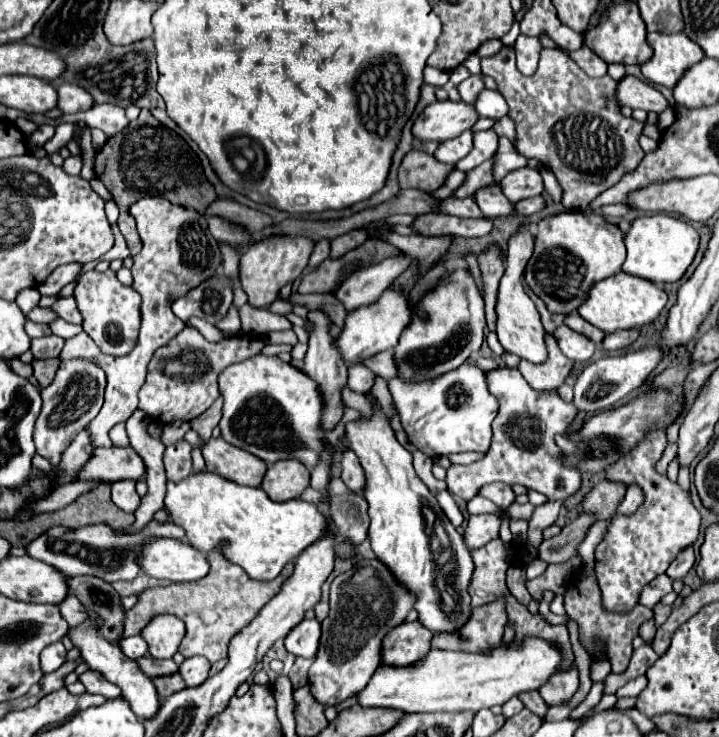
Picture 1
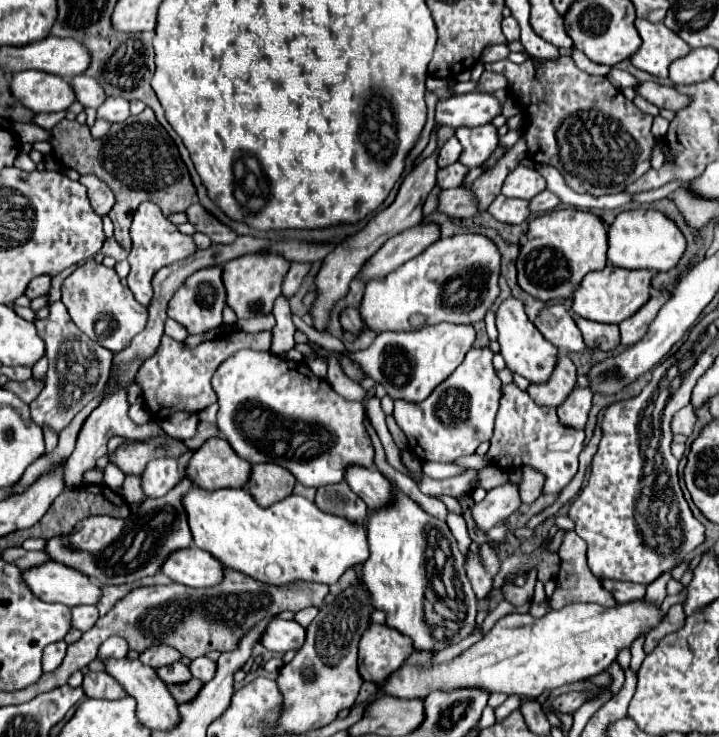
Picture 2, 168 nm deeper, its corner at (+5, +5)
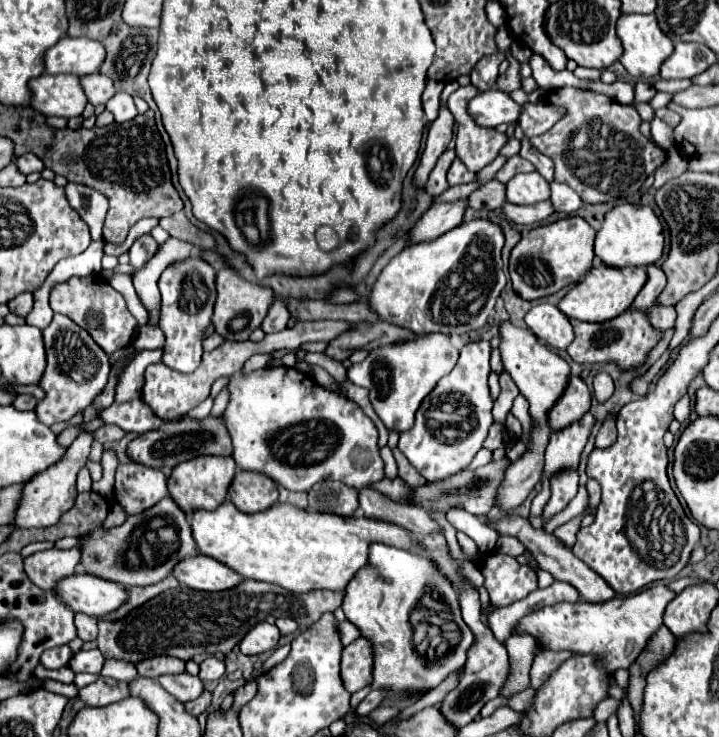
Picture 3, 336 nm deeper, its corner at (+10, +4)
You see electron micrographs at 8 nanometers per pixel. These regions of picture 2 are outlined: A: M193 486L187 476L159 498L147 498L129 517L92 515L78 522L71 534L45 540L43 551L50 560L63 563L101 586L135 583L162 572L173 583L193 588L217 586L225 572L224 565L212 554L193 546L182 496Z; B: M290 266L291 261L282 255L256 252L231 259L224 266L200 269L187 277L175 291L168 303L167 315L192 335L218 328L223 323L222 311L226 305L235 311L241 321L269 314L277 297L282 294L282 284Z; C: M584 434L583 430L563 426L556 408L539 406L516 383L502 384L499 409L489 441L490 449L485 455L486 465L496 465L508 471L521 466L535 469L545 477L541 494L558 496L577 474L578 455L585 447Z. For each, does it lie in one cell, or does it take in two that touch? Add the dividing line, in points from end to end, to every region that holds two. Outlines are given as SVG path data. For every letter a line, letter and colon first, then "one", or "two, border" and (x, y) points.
A: two, border (192, 546), (174, 550), (159, 566), (159, 571)
B: two, border (223, 266), (221, 279), (226, 293), (227, 304)
C: one

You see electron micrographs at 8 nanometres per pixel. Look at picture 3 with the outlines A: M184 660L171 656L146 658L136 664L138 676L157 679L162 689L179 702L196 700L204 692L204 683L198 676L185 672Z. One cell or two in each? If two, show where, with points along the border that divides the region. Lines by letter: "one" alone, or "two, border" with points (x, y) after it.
A: two, border (184, 672), (175, 675), (161, 675), (155, 678)

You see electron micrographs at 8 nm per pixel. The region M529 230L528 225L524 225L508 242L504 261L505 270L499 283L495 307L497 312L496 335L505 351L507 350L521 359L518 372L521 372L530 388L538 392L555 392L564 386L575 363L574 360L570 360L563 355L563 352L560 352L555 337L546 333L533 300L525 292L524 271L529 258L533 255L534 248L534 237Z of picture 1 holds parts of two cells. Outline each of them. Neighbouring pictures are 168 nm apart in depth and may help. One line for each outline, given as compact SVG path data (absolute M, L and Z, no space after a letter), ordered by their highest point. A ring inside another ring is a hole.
M524 225L516 234L509 239L506 259L504 261L505 270L498 287L496 335L501 343L501 347L520 359L530 364L546 363L548 351L546 348L546 331L540 320L540 314L524 289L523 277L525 267L529 258L533 255L534 237L529 233L530 228Z
M546 333L546 348L548 351L546 363L533 365L521 359L518 372L521 372L523 379L533 390L555 392L564 386L575 363L560 352L555 337L549 333Z

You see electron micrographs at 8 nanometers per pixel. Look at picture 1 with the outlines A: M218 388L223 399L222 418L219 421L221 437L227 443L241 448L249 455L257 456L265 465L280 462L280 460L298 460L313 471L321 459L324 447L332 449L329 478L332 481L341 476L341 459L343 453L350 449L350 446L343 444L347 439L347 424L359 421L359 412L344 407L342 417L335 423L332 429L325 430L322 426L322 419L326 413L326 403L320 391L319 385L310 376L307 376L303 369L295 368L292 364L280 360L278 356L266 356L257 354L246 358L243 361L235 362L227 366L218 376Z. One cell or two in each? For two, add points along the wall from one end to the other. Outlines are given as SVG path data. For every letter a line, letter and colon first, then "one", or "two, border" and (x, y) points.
A: one

